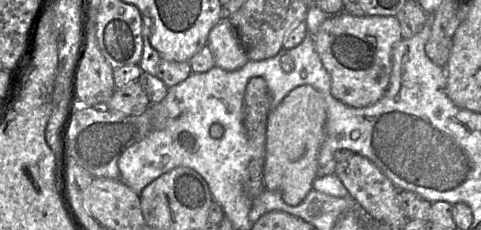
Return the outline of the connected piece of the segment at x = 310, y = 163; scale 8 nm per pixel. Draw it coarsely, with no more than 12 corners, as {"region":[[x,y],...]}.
{"region":[[301,85],[269,113],[265,188],[299,205],[317,178],[322,94]]}

